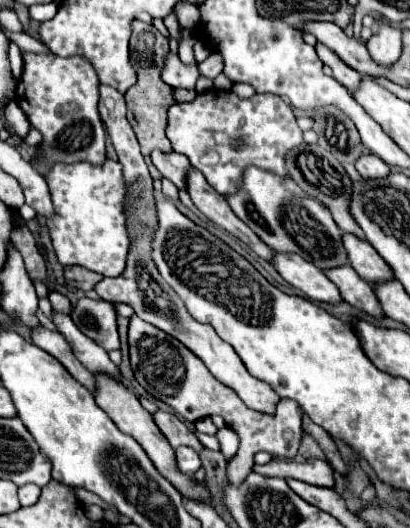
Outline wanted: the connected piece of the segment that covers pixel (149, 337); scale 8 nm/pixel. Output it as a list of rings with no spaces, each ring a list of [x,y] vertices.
[[[132,315],[128,325],[128,343],[130,343],[130,363],[134,377],[138,383],[156,399],[170,405],[178,415],[186,421],[194,423],[208,415],[220,415],[226,425],[238,435],[240,447],[236,455],[228,461],[228,481],[232,485],[244,483],[250,473],[250,463],[254,453],[270,451],[270,455],[280,459],[292,459],[298,453],[302,443],[302,427],[300,427],[300,409],[296,401],[280,399],[276,405],[276,415],[264,415],[260,411],[252,411],[246,403],[232,391],[230,387],[222,385],[210,371],[204,367],[202,359],[196,359],[188,347],[184,347],[178,339],[170,337],[168,333],[156,329],[154,325],[138,319]]]

